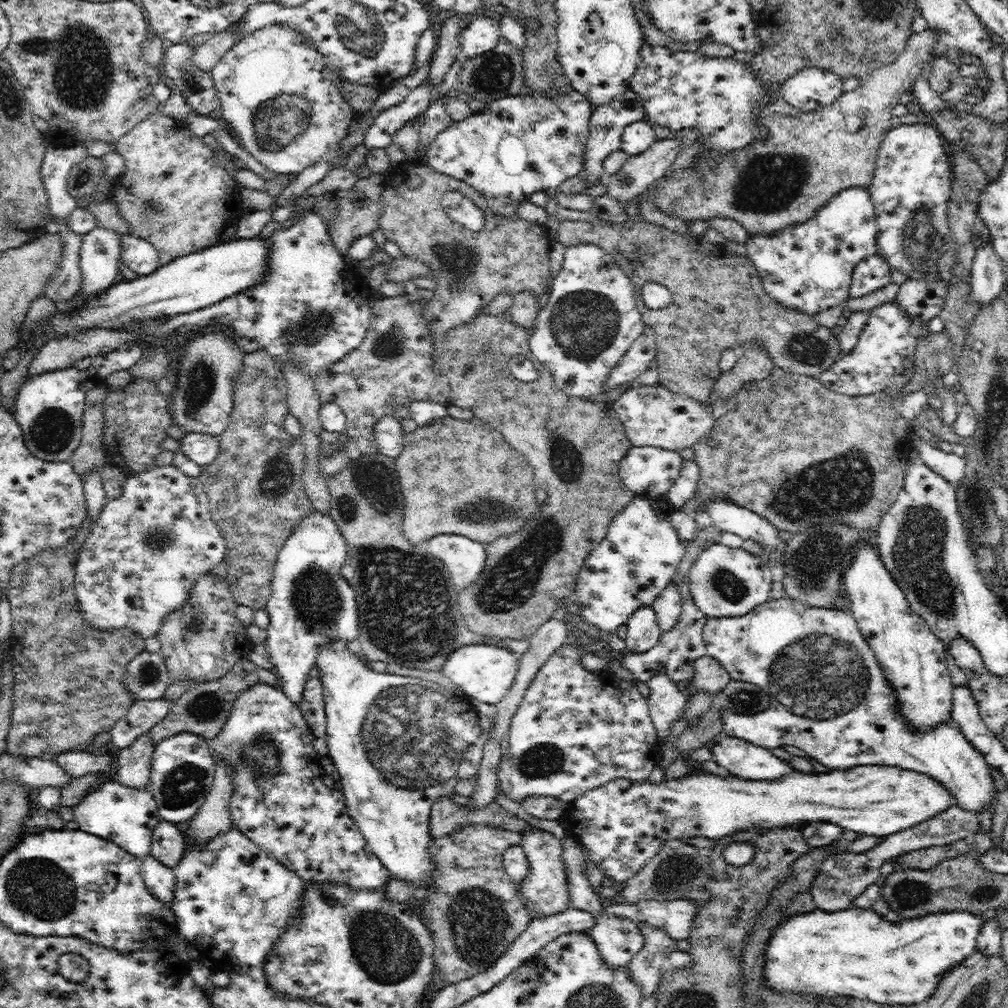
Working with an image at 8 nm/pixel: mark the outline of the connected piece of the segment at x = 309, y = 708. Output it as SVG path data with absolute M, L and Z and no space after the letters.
M310 676L304 688L304 698L299 704L302 716L306 719L312 734L320 738L326 734L327 720L324 706L324 693L322 692L322 679L320 676Z

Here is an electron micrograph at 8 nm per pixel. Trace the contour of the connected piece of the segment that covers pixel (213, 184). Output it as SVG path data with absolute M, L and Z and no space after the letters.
M156 110L119 138L114 147L124 159L126 168L111 187L109 199L117 204L120 216L128 223L129 232L154 245L158 251L159 266L176 260L178 256L218 245L218 238L224 230L234 225L245 212L239 184L230 172L217 163L216 153L204 144L202 138L192 133L182 120Z

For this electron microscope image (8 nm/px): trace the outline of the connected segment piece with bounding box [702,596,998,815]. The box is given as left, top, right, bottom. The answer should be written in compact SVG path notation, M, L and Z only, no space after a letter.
M787 596L780 599L771 599L761 604L757 610L751 610L744 616L735 617L714 617L707 618L704 628L702 628L702 639L706 645L707 654L715 658L729 672L731 680L739 680L751 682L758 685L769 696L770 704L766 710L760 712L756 717L745 715L737 715L735 712L724 710L722 712L722 732L732 737L741 738L767 749L778 748L787 745L796 746L800 750L804 750L808 756L812 757L813 763L824 770L844 770L844 768L859 767L862 765L881 765L884 767L900 767L903 769L912 769L916 772L923 772L924 775L930 776L933 780L944 786L953 797L956 806L960 806L963 810L981 814L984 809L993 808L995 806L995 796L998 793L994 785L994 781L990 774L991 766L986 762L983 754L976 750L968 742L968 739L960 732L958 723L950 719L947 723L940 724L931 731L912 731L912 727L904 721L904 717L900 715L900 703L896 702L896 693L892 691L892 685L888 683L888 678L884 675L884 669L880 667L874 651L866 643L866 639L862 636L858 628L856 619L850 612L842 610L818 608L805 605L801 600L791 599Z

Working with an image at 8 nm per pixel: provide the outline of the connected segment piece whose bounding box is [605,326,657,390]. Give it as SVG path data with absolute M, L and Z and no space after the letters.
M648 326L626 351L618 365L608 374L605 388L614 389L624 383L632 383L648 369L657 352L656 331Z

